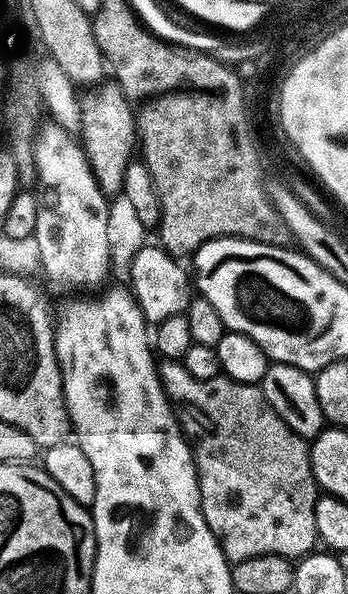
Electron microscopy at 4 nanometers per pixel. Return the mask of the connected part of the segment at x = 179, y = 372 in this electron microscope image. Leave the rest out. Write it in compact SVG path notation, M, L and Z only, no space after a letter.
M161 360L158 376L164 394L172 403L176 420L191 444L192 455L196 458L202 515L216 536L224 558L235 563L254 559L254 555L277 553L299 559L313 552L318 545L314 527L318 486L312 473L310 445L285 423L274 407L270 407L259 385L238 383L223 375L214 379L194 379L179 361Z

